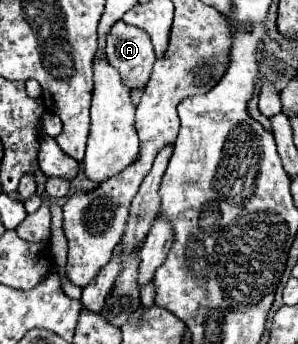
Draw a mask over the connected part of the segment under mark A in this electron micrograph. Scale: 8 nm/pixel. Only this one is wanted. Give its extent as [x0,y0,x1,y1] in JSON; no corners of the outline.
[105,20,155,90]

